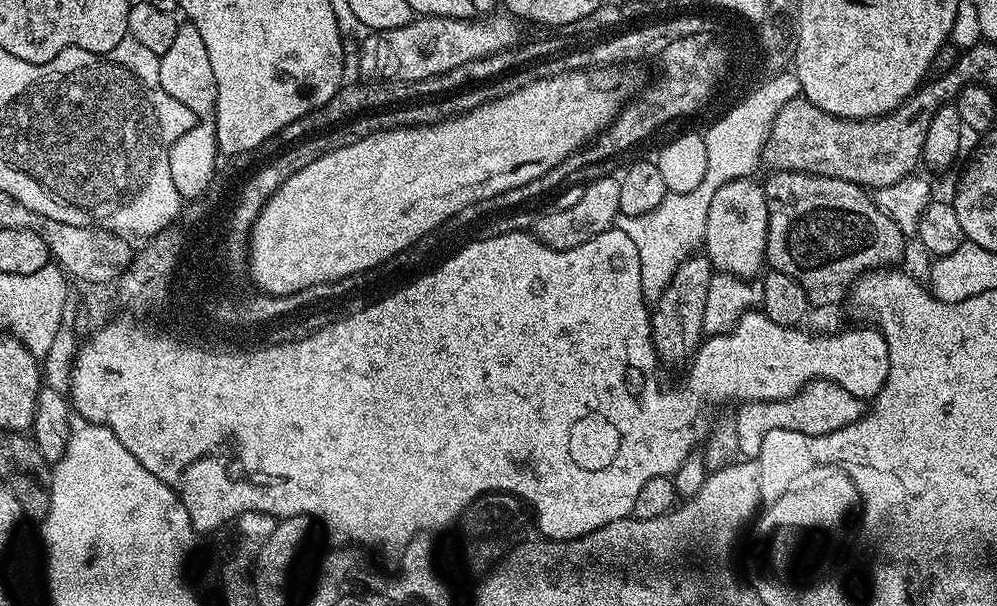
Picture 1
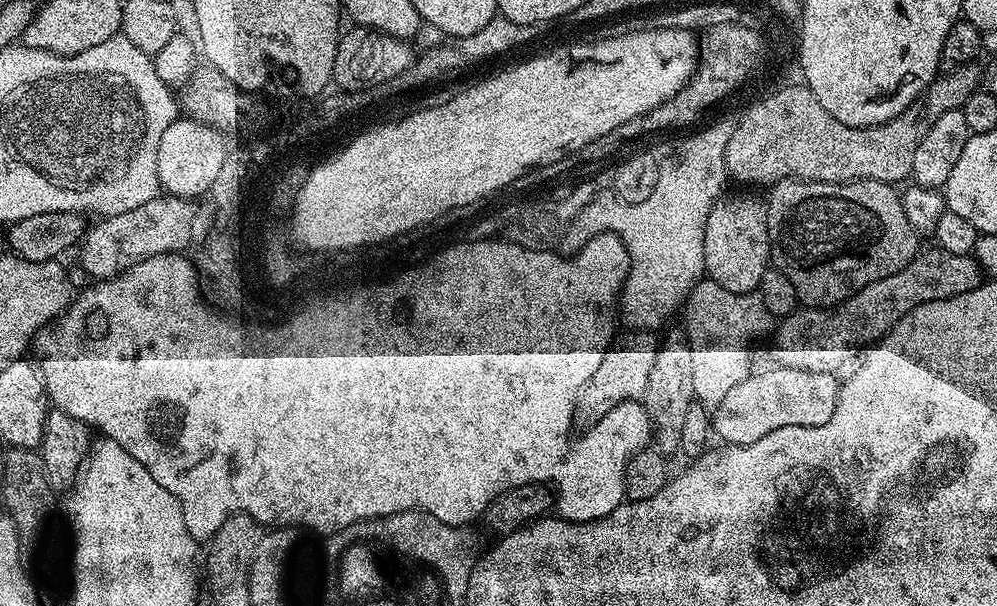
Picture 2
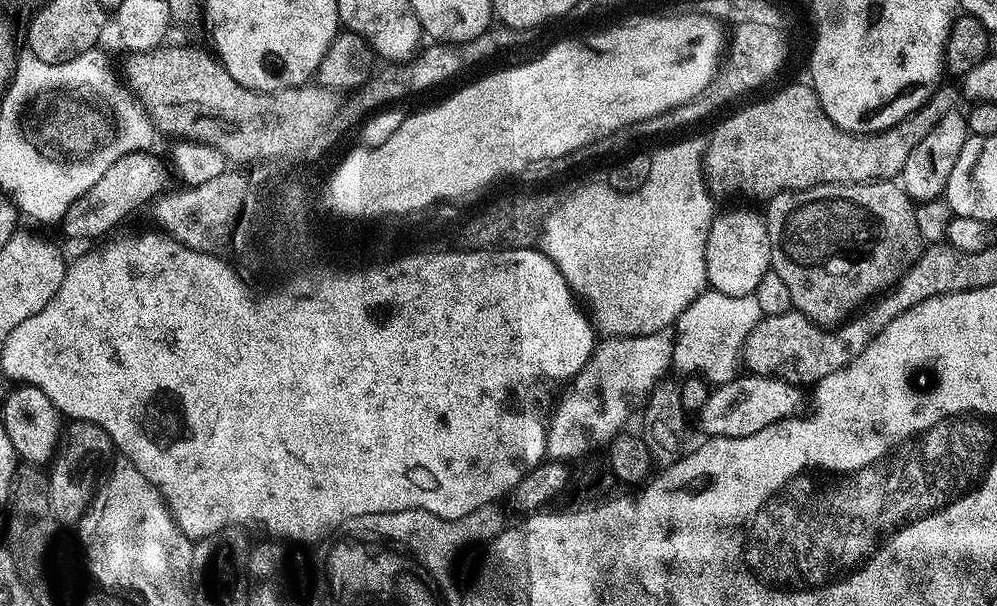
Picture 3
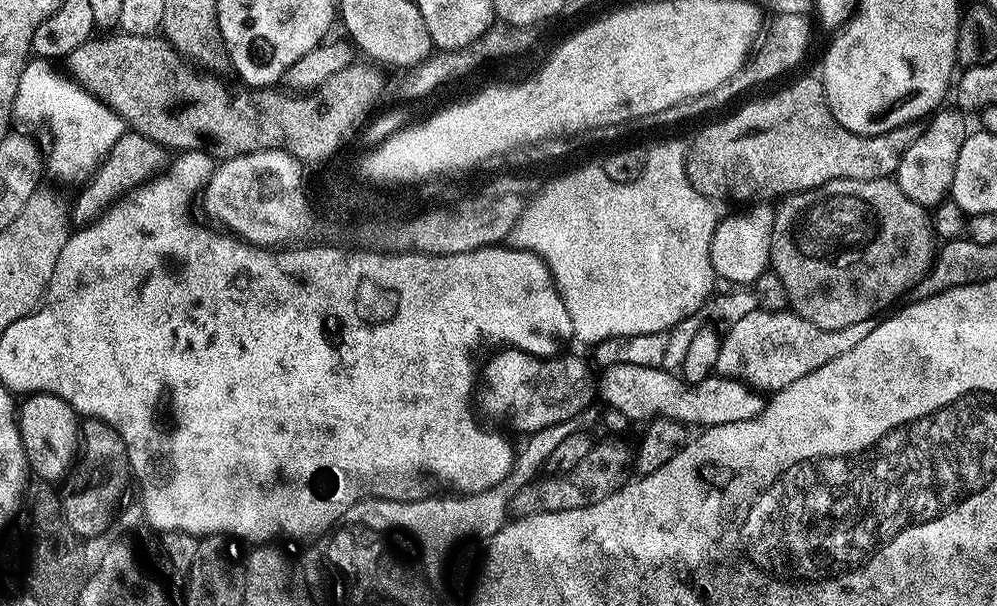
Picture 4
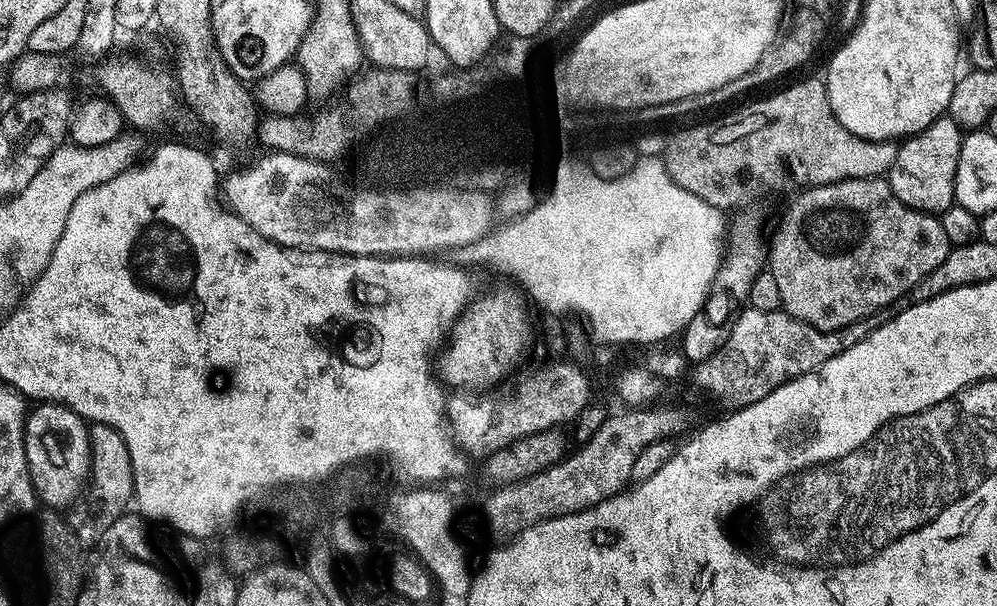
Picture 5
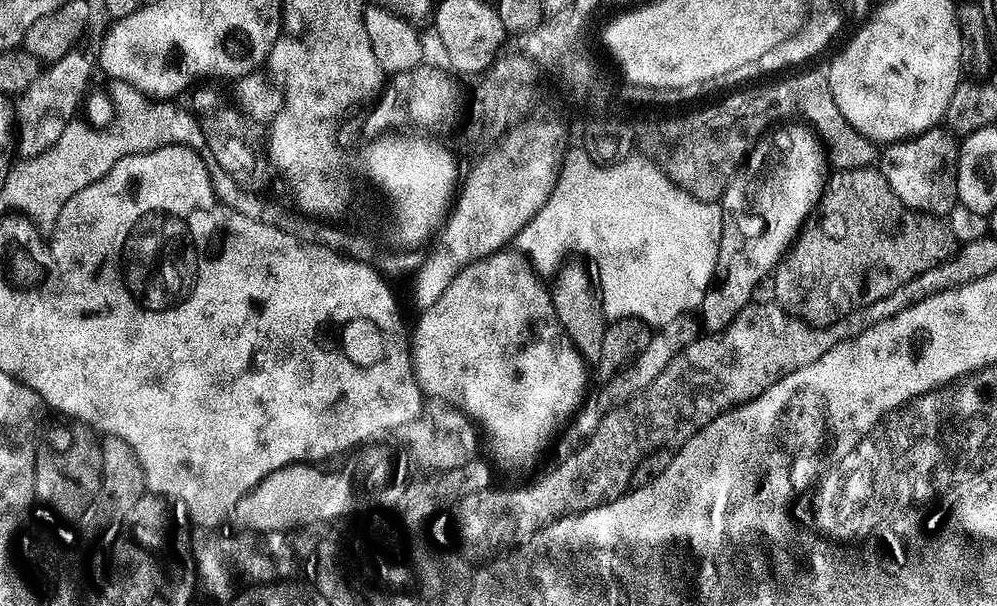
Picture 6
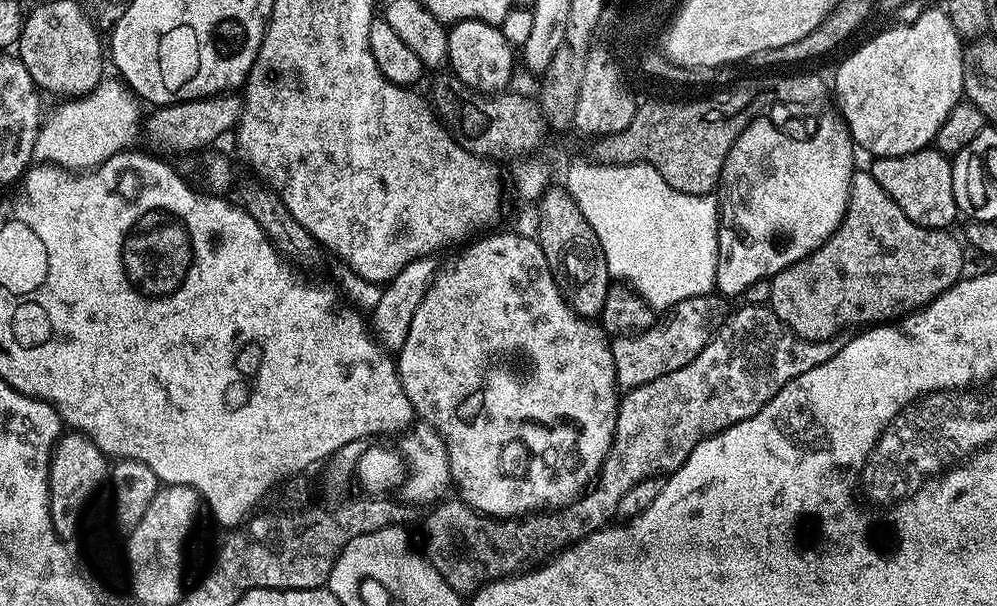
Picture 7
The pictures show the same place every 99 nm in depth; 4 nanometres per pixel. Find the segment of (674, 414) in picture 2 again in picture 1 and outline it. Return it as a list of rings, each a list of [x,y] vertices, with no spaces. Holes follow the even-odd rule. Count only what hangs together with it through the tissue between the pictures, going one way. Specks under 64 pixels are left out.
[[[693,254],[674,270],[674,278],[662,290],[651,309],[652,341],[656,354],[665,365],[691,361],[705,335],[702,310],[706,308],[706,290],[710,290],[710,278],[714,274],[711,261],[704,254]]]

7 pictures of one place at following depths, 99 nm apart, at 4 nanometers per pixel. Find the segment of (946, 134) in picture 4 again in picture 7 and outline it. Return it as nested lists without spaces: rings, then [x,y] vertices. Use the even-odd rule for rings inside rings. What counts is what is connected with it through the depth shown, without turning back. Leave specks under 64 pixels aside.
[[[929,146],[901,156],[881,156],[871,161],[872,177],[898,202],[898,206],[910,218],[910,222],[918,222],[918,226],[927,228],[951,229],[958,217],[956,199],[954,198],[954,182],[952,181],[952,160],[935,146]]]

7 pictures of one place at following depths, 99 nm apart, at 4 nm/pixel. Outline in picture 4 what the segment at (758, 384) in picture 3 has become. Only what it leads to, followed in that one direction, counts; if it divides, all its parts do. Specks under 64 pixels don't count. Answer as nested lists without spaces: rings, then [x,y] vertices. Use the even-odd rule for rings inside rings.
[[[614,363],[605,367],[598,378],[598,396],[609,408],[621,411],[629,422],[651,422],[657,417],[675,420],[683,426],[700,424],[701,429],[730,422],[746,422],[764,409],[765,397],[747,384],[713,374],[700,383],[688,384],[683,377],[657,365]]]

